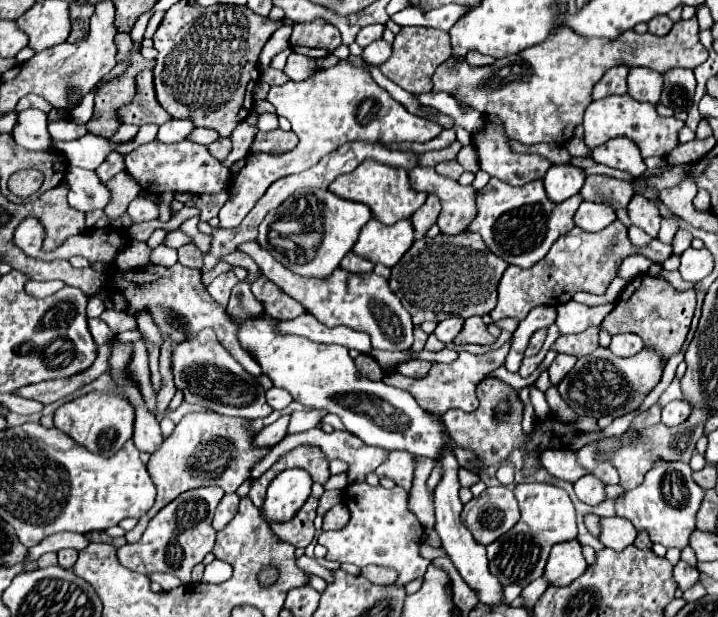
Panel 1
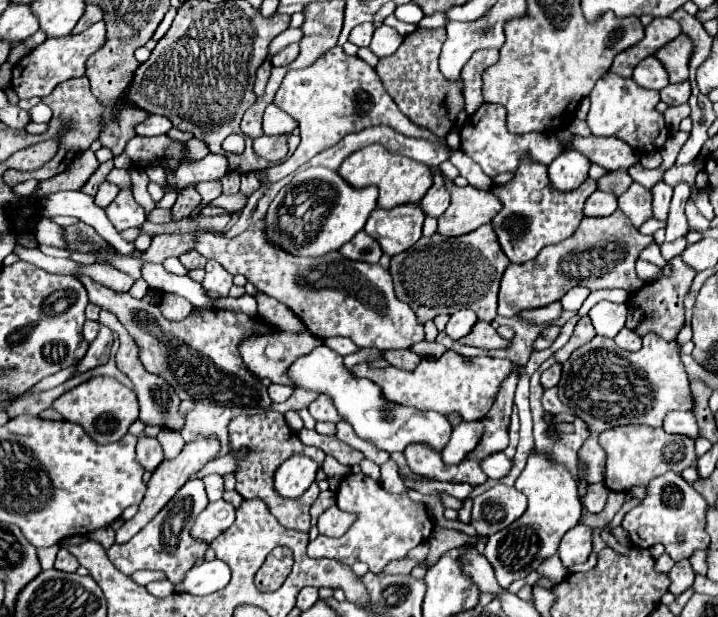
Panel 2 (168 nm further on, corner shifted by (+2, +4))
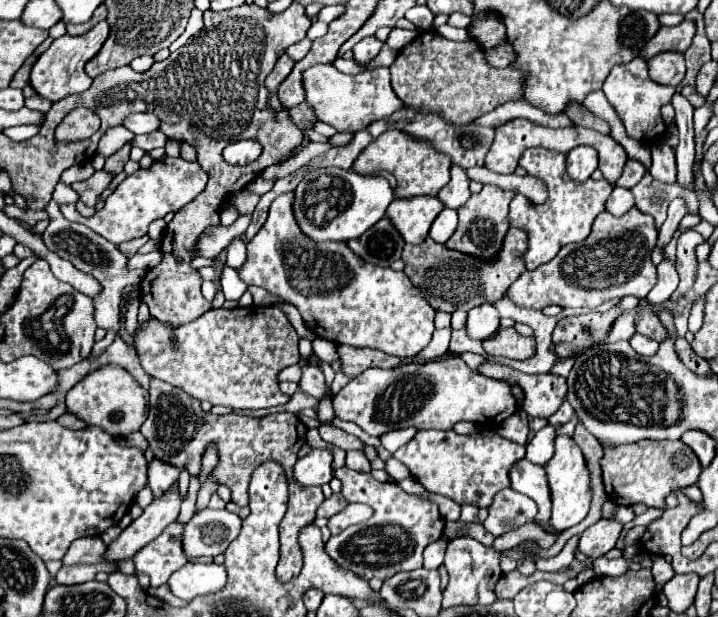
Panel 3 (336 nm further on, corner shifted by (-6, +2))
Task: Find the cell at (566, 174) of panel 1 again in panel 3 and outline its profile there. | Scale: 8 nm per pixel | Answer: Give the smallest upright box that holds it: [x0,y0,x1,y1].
[568,146,598,182]

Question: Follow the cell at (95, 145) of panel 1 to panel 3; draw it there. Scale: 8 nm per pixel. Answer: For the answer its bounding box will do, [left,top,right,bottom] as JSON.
[4,125,39,142]

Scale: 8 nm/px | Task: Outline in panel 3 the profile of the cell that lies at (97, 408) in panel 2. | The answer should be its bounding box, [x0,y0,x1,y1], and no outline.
[66,364,148,436]

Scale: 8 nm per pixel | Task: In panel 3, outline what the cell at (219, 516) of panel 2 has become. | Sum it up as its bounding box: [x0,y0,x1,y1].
[182,508,240,558]

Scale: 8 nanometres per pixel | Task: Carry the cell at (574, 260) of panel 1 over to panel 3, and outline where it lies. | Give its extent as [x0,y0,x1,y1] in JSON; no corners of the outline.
[508,206,658,310]

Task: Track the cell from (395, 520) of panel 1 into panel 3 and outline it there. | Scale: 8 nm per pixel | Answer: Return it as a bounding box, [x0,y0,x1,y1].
[326,466,444,580]

